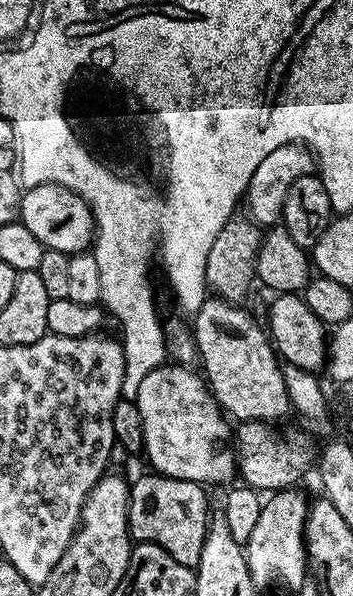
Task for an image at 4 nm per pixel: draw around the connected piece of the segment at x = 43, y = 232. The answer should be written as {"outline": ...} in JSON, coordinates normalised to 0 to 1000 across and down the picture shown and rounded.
{"outline":[[[105,310],[59,326],[57,376],[79,381],[130,418],[207,428],[246,423],[266,403],[266,362],[249,341],[193,314]]]}

